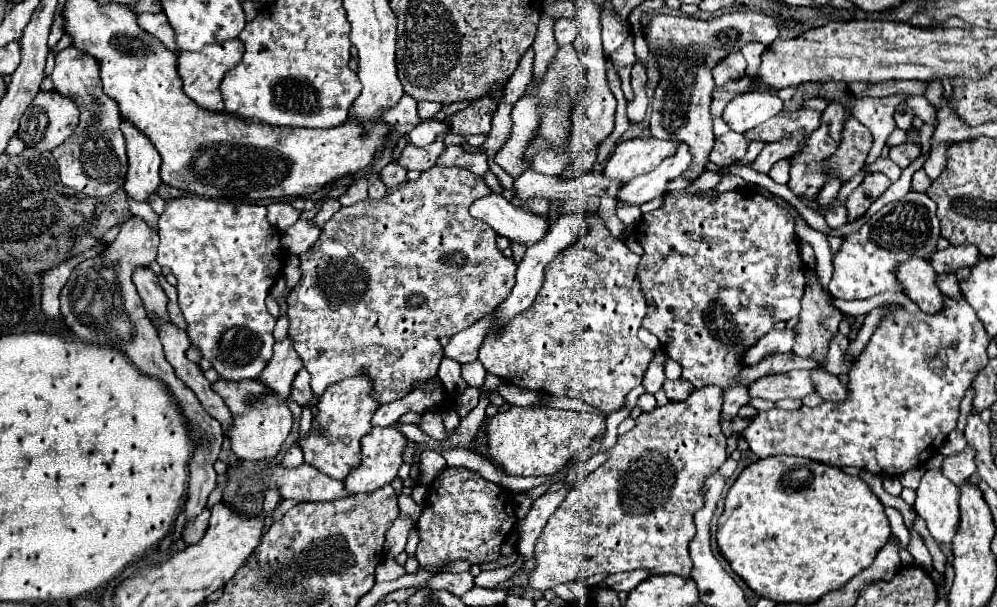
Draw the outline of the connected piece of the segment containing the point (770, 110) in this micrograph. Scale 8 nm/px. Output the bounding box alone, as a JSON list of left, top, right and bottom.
[723,91,783,133]

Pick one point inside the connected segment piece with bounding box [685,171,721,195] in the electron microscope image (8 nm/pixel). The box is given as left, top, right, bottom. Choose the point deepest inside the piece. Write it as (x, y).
(709, 179)

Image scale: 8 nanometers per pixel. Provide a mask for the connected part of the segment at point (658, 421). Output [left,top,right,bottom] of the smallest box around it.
[529,387,727,591]

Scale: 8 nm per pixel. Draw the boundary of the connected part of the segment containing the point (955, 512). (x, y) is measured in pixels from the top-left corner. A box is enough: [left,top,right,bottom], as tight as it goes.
[915,463,959,549]

